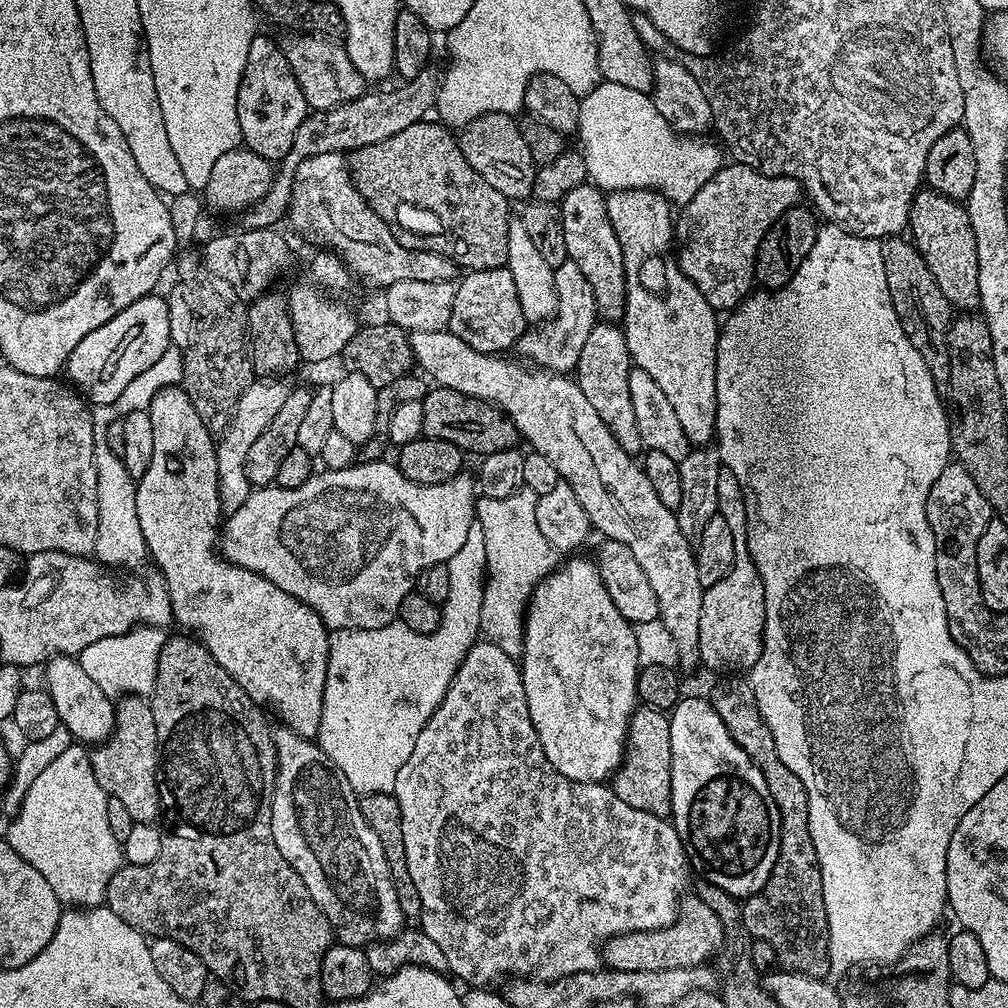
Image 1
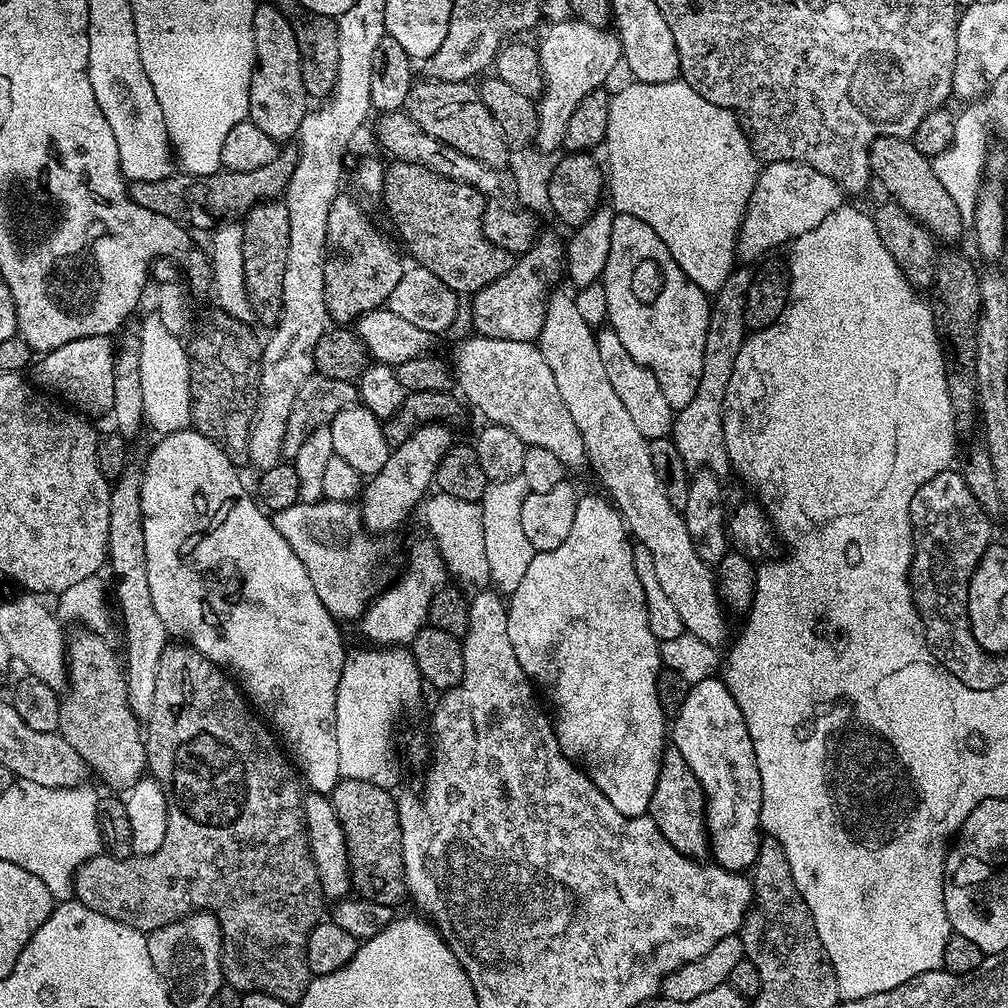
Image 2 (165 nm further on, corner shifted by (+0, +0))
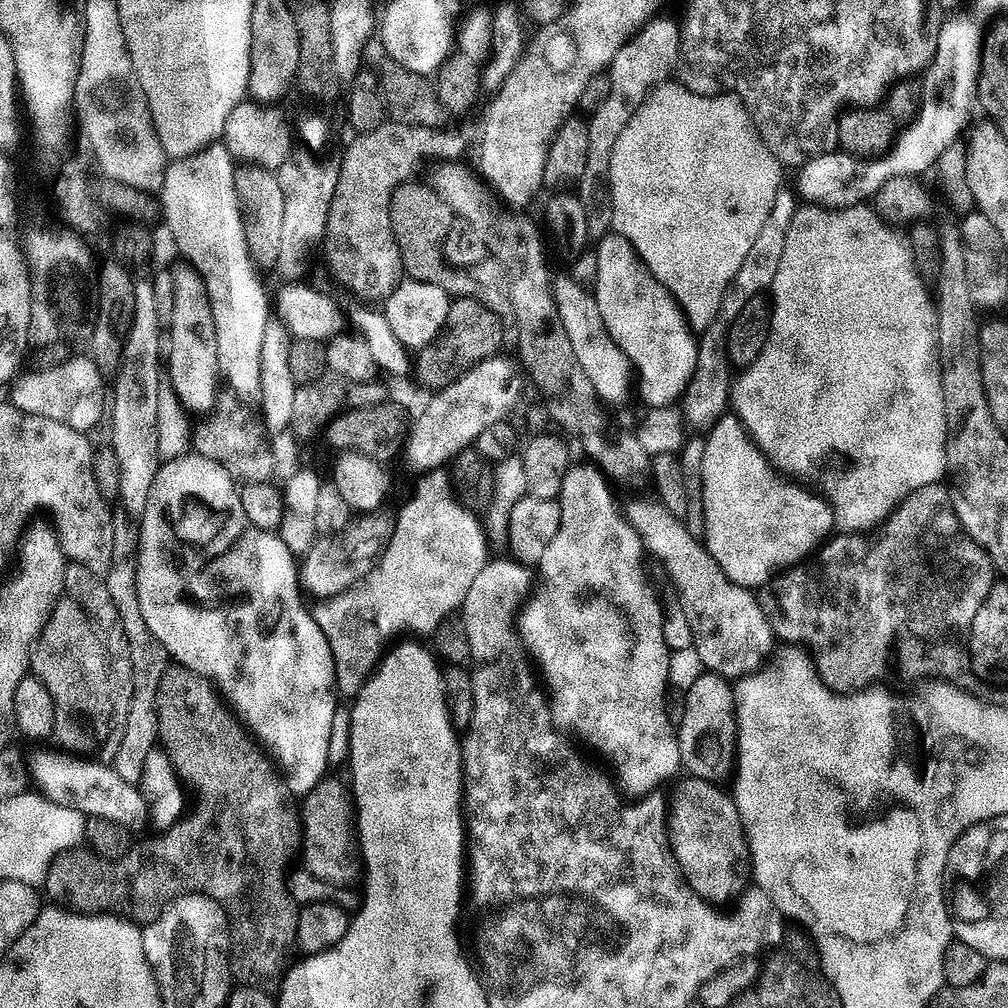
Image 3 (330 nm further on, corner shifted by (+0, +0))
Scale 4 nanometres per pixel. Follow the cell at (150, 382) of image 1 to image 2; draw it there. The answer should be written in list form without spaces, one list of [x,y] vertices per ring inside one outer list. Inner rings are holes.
[[[155,310],[148,311],[143,318],[140,330],[139,365],[141,373],[142,402],[145,423],[156,430],[157,435],[168,435],[184,429],[191,425],[191,398],[189,382],[189,362],[191,356],[187,352],[187,347],[181,337],[178,337],[163,325],[162,317]]]

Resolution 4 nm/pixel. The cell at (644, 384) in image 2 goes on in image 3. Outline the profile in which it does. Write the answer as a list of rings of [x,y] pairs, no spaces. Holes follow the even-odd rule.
[[[568,274],[557,275],[553,279],[552,293],[554,302],[558,306],[558,318],[562,318],[562,326],[570,337],[574,358],[578,358],[578,366],[582,366],[582,374],[590,378],[590,386],[594,386],[597,396],[605,405],[626,403],[628,395],[631,392],[633,395],[634,392],[634,369],[628,361],[627,354],[608,337],[606,322],[602,322],[602,314],[598,314],[595,295]]]

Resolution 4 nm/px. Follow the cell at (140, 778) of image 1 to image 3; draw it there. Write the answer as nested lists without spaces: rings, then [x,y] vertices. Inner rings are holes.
[[[65,594],[54,606],[52,618],[32,645],[31,675],[38,677],[46,690],[50,690],[56,706],[54,740],[64,747],[61,749],[72,754],[96,748],[108,736],[108,719],[112,716],[112,672],[108,669],[108,652],[103,642],[84,605]]]

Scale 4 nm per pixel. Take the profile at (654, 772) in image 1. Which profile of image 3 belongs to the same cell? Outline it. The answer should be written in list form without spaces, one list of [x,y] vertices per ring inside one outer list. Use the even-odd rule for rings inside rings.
[[[689,775],[676,788],[676,794],[670,802],[668,841],[672,847],[674,858],[678,862],[684,880],[707,904],[724,906],[744,895],[752,880],[752,854],[748,839],[742,826],[742,818],[738,814],[738,806],[732,801],[727,791],[720,789],[719,783],[703,780]]]

